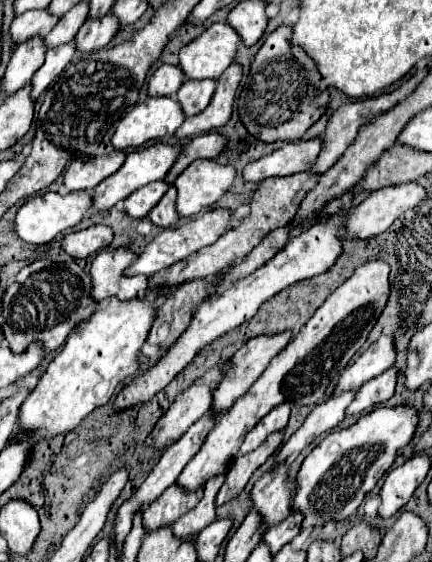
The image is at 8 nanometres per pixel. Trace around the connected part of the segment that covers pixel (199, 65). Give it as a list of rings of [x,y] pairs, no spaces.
[[[215,23],[179,51],[179,65],[189,79],[219,79],[219,75],[235,61],[239,43],[241,37],[229,27],[229,23]]]

